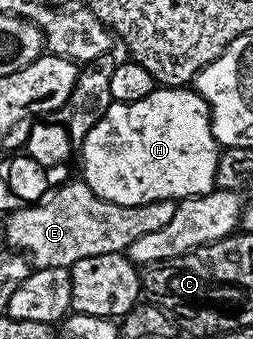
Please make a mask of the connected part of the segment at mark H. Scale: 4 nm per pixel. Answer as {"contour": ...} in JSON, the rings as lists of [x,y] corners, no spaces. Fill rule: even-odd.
{"contour":[[[157,87],[153,93],[146,95],[146,99],[138,99],[129,105],[113,103],[111,107],[94,123],[91,131],[82,138],[84,144],[84,173],[82,180],[92,188],[102,199],[119,205],[145,205],[151,201],[182,202],[187,197],[204,197],[216,188],[216,172],[218,171],[218,159],[222,152],[222,146],[214,139],[212,130],[212,115],[208,112],[206,99],[192,87]]]}

